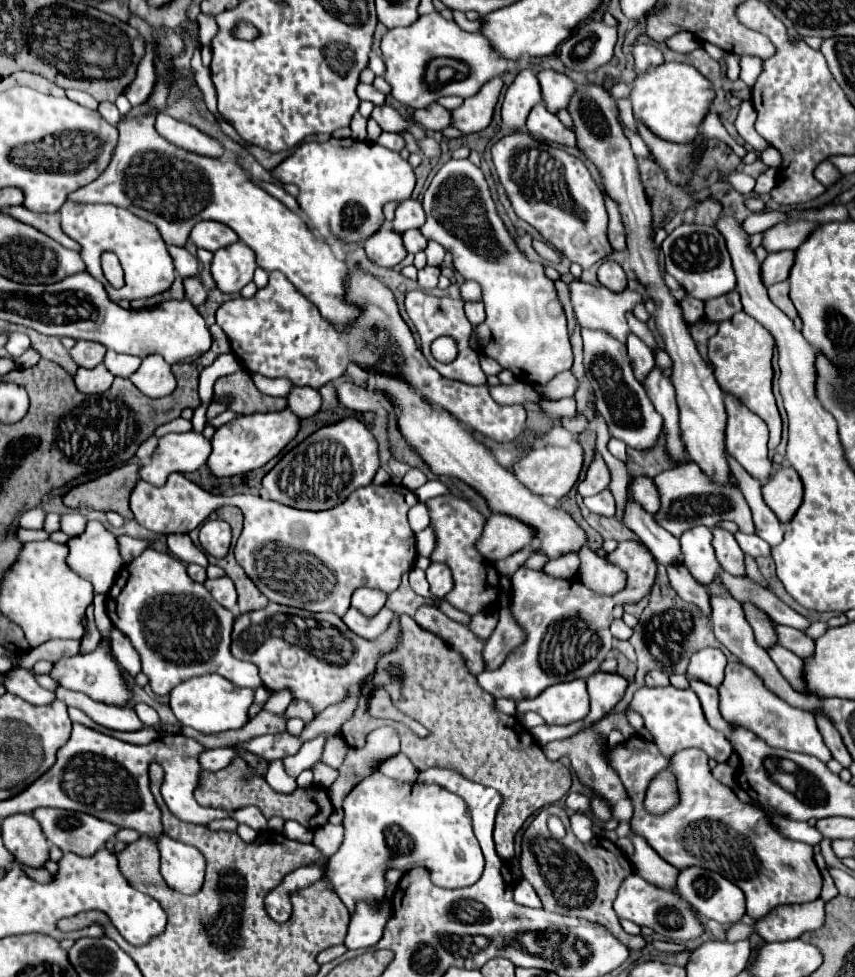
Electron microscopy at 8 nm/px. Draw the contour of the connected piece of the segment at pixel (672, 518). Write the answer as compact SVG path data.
M685 463L675 469L663 471L653 477L653 485L659 491L661 497L661 507L653 515L653 519L667 529L673 537L681 537L687 529L695 525L705 525L705 527L715 527L719 521L735 521L739 525L739 531L743 533L755 533L751 513L747 507L747 501L739 489L739 483L735 477L729 477L729 483L719 485L711 481L695 463Z

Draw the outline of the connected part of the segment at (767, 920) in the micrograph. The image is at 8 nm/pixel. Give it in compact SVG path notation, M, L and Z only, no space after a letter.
M817 899L805 905L777 907L761 921L753 923L753 931L765 941L785 941L801 937L805 931L815 931L825 925L825 901Z

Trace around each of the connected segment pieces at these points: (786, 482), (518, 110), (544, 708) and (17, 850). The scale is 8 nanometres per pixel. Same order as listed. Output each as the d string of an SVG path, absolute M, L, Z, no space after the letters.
M791 465L781 467L763 485L763 497L781 523L789 521L797 513L797 509L803 501L801 477L797 475L797 471Z
M523 69L505 93L501 107L503 123L511 131L521 131L521 127L525 127L529 109L537 103L541 103L541 87L537 85L537 77L531 69Z
M575 679L571 683L557 683L545 689L535 699L517 702L517 713L535 711L547 725L569 725L583 719L589 713L589 695L585 679Z
M11 815L3 819L1 829L5 847L21 865L43 867L49 861L49 841L31 815Z

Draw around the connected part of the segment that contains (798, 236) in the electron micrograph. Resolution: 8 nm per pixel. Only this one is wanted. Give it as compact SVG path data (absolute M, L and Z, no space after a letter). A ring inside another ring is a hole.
M803 219L779 223L779 225L775 225L763 233L763 247L769 253L781 251L781 249L793 249L795 251L817 227L819 227L819 223L803 221Z

